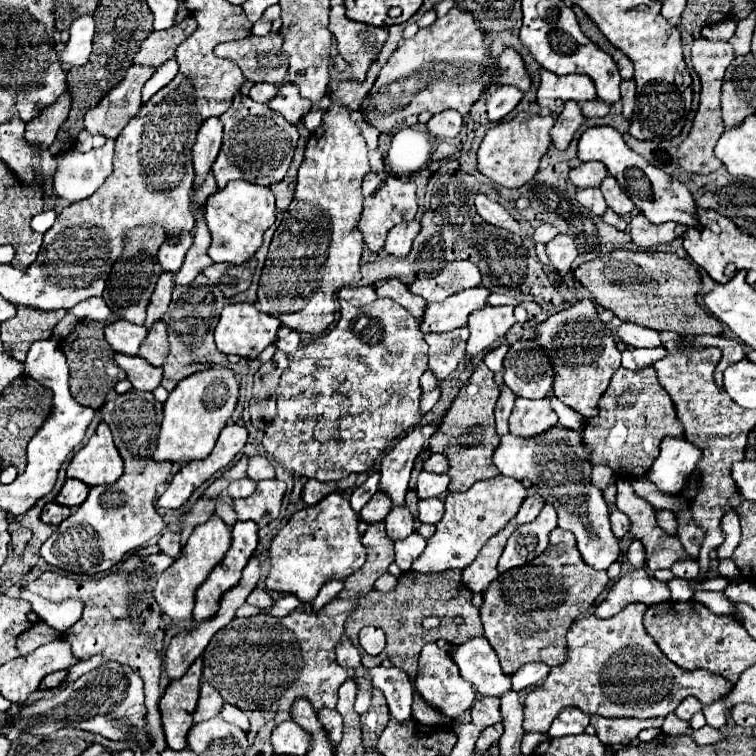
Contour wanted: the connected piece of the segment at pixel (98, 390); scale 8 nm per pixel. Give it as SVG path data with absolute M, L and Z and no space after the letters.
M82 320L76 326L76 334L90 334L92 340L100 340L98 346L90 346L90 342L84 342L84 338L72 338L66 350L66 358L68 358L68 368L70 368L70 392L72 396L82 404L82 406L90 406L90 408L100 408L106 402L106 396L110 394L110 390L114 388L116 382L124 380L126 374L117 364L114 364L112 356L108 355L108 342L104 340L104 332L102 332L100 322L94 320Z

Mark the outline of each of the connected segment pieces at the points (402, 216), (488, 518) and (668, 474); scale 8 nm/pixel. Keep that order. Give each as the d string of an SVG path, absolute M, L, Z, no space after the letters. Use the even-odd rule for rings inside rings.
M368 172L362 182L362 194L364 194L364 210L358 220L358 230L364 234L364 242L372 252L380 252L386 240L386 234L390 228L394 228L400 222L412 220L416 214L416 186L414 182L398 176L388 176L388 172Z
M502 474L494 480L476 482L466 492L446 492L444 518L436 524L436 534L428 538L426 550L412 562L412 572L430 574L466 568L476 558L480 548L488 542L488 538L498 534L508 524L508 520L516 516L526 494L528 492L520 482Z
M664 438L660 444L660 456L648 470L648 480L656 488L662 488L662 494L676 496L688 484L700 458L700 448L686 438Z

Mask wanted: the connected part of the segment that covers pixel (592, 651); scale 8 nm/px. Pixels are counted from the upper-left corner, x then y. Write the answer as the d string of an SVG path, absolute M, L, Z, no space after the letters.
M628 604L622 612L608 620L600 620L596 616L586 616L576 620L568 630L568 646L566 646L566 660L550 670L546 680L530 690L524 702L524 730L526 732L548 732L556 712L566 706L582 708L586 714L600 714L610 718L658 718L666 716L676 710L676 706L684 700L684 696L696 696L704 706L712 704L720 696L724 696L732 686L714 672L708 670L684 670L670 662L656 642L648 636L646 628L642 626L642 616L648 606L644 604Z

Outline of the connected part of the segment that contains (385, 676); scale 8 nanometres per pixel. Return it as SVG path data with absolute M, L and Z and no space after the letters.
M376 666L376 668L368 668L366 670L370 674L372 686L380 688L386 696L388 708L390 708L390 716L398 722L408 722L412 718L412 680L408 678L408 674L396 666L392 668L384 668L384 666Z

